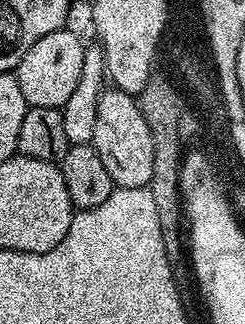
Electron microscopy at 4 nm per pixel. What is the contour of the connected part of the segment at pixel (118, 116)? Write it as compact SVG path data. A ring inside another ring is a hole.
M105 89L100 92L98 101L98 121L94 125L94 137L91 144L98 157L102 157L102 165L106 165L106 173L110 173L116 187L147 187L154 173L154 141L150 129L146 125L146 117L142 117L139 102L133 96L117 89Z

